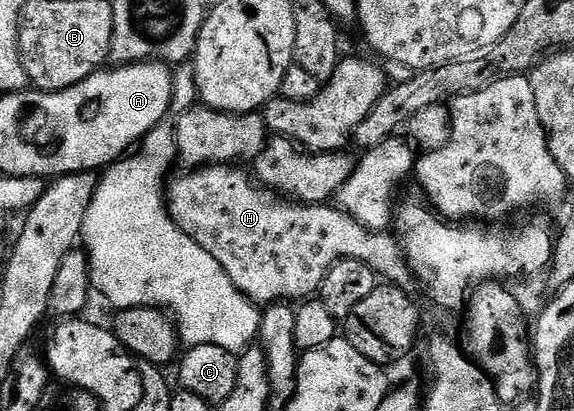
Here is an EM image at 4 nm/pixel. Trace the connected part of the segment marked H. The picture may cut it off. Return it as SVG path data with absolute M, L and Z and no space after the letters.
M208 164L201 168L184 171L184 176L179 176L175 181L173 181L174 179L170 181L169 187L165 192L165 199L167 211L170 212L173 222L185 234L189 234L189 238L193 238L193 242L197 242L197 246L209 250L209 254L213 254L213 258L217 258L217 262L221 262L225 274L229 274L229 278L237 286L237 290L244 292L254 304L257 306L270 306L280 302L299 302L304 298L314 297L323 284L327 271L339 260L364 260L384 281L400 286L410 285L409 282L413 272L407 263L407 256L403 253L403 245L399 243L394 235L371 231L365 225L362 225L361 222L351 217L349 213L343 211L342 208L332 206L330 203L301 204L290 198L284 198L279 193L272 192L270 188L260 186L253 179L252 173L248 169L246 172L243 168L246 167L236 166L235 164Z

